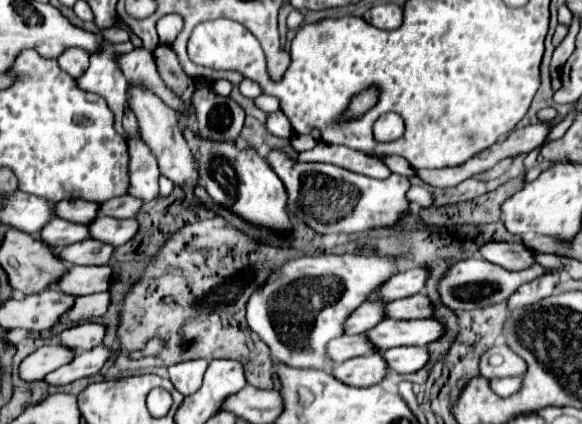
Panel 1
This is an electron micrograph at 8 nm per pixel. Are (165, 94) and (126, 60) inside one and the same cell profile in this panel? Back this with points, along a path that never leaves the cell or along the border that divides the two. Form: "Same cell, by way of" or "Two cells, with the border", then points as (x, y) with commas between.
Same cell, by way of (142, 60)

